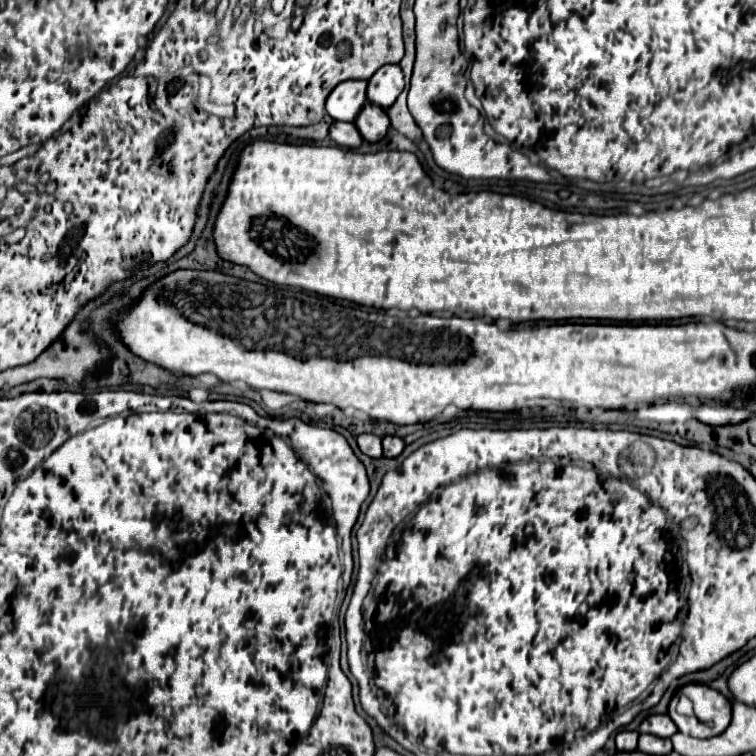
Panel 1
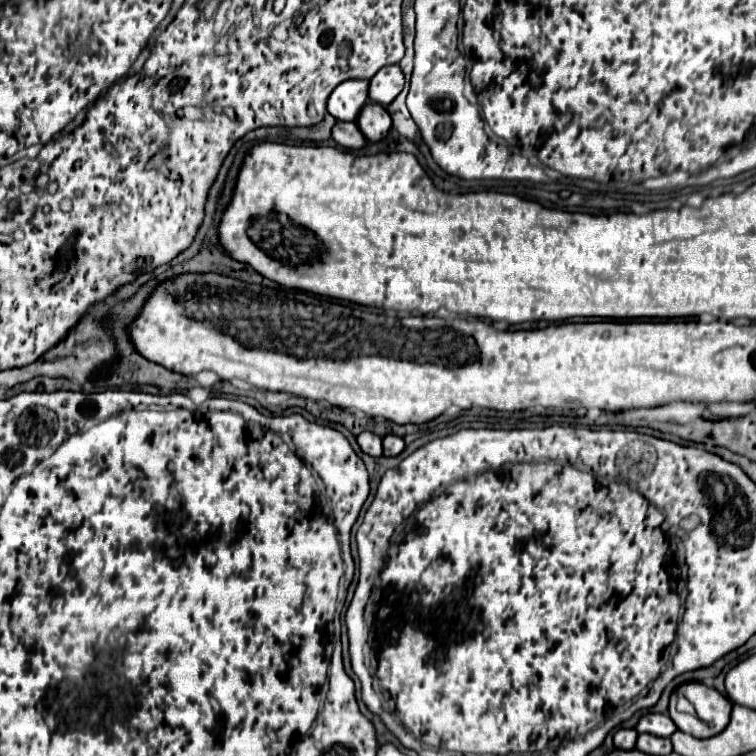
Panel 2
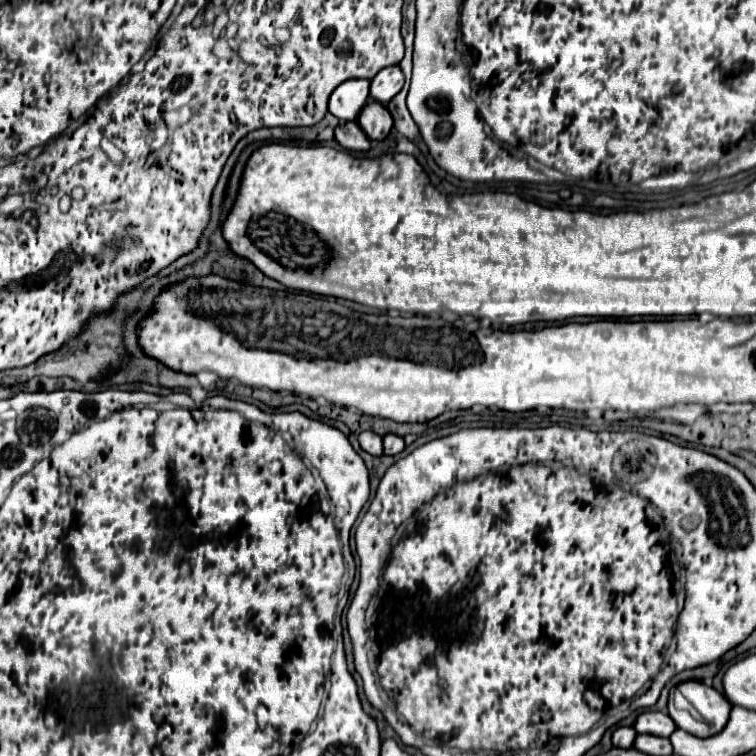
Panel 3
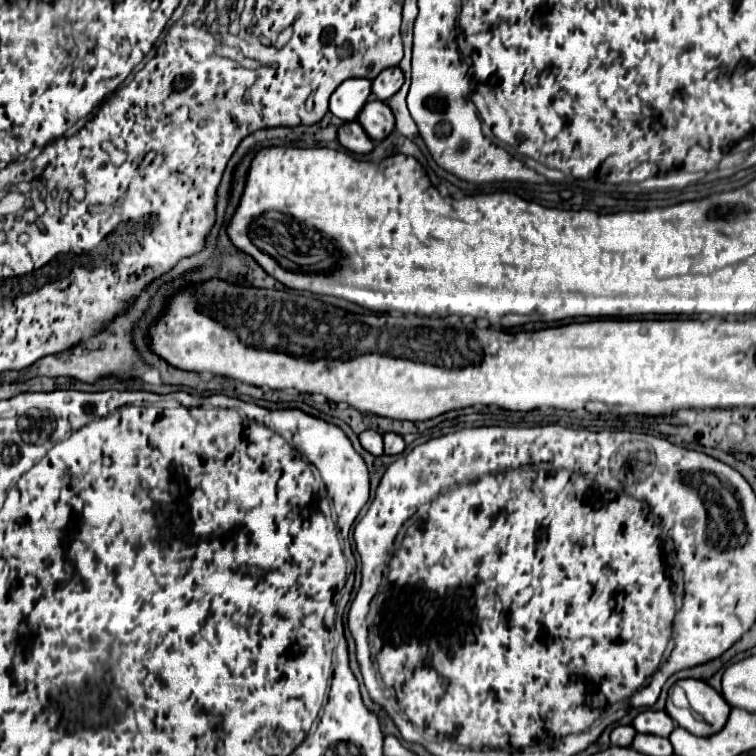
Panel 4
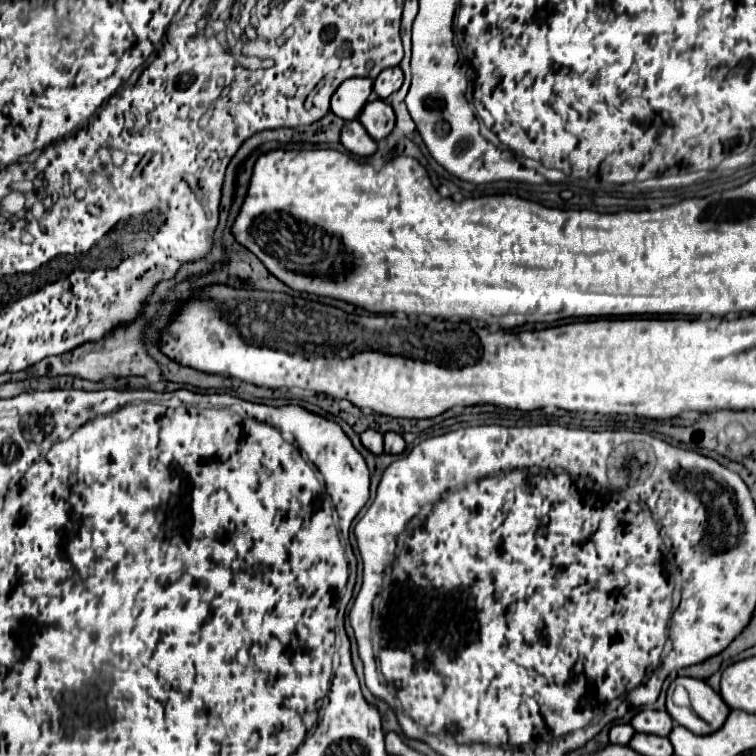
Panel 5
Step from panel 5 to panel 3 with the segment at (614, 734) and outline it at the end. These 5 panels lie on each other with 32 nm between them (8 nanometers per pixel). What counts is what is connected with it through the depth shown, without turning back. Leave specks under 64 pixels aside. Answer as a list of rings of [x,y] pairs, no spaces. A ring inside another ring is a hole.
[[[618,728],[612,734],[612,742],[614,742],[616,748],[632,748],[634,738],[636,738],[636,730],[634,728]]]

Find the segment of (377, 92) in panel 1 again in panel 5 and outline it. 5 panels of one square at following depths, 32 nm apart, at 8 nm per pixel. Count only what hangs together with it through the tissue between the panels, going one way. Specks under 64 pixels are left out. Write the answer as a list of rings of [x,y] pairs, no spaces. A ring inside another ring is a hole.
[[[398,66],[388,68],[384,72],[380,72],[380,76],[374,80],[374,92],[380,100],[386,100],[390,94],[394,94],[396,90],[400,90],[404,82],[404,74]]]

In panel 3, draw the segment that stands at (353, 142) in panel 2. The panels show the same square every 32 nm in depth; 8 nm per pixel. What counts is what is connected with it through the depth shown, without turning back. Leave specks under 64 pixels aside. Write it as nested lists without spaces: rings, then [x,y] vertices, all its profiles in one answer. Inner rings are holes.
[[[340,122],[334,130],[334,138],[342,148],[352,152],[366,152],[370,148],[370,140],[356,122]]]

